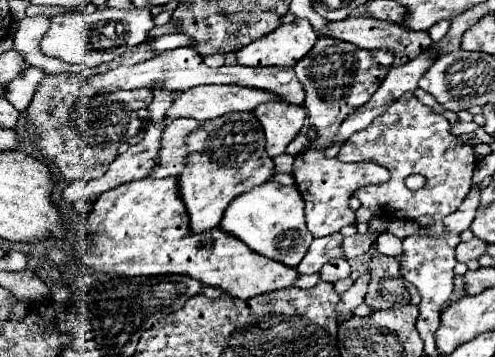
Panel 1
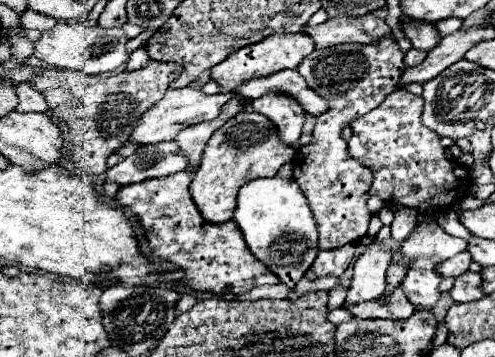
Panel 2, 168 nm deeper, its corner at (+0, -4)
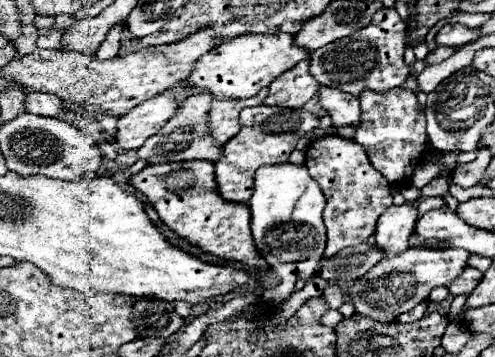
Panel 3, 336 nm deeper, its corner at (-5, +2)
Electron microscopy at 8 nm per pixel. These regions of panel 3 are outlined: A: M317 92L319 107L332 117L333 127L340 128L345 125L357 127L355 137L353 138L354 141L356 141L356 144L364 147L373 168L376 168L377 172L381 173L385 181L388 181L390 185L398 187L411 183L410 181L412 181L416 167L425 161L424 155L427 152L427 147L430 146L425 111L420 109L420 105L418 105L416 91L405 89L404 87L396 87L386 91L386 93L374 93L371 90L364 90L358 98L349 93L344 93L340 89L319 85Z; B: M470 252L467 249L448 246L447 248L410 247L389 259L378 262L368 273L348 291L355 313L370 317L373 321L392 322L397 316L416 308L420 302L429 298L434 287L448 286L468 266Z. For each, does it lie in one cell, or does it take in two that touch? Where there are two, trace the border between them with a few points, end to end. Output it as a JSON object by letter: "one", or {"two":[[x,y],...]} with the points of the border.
{"A":{"two":[[359,98],[360,120],[357,126]]},"B":"one"}

